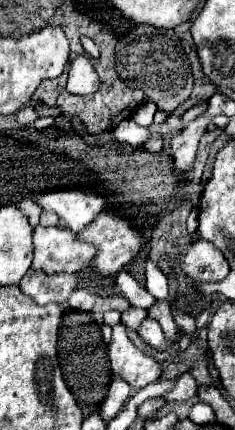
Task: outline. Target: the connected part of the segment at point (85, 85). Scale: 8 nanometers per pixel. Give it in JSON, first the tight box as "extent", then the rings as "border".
{"extent":[66,55,100,95],"border":[[[84,55],[72,59],[68,67],[66,89],[76,95],[88,95],[88,93],[96,93],[98,87],[100,87],[100,77],[94,65],[90,63],[90,59]]]}

